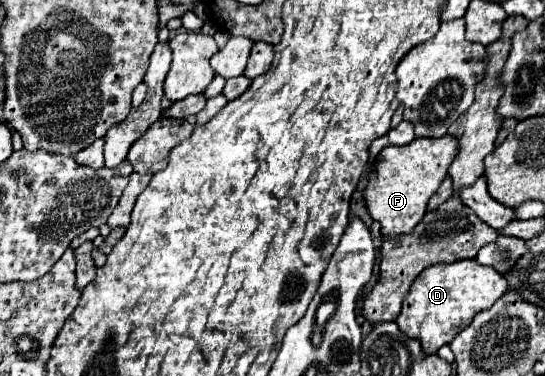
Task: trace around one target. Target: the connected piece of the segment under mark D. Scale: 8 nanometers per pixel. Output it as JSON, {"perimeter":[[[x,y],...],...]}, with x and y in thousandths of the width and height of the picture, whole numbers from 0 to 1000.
{"perimeter":[[[850,689],[835,699],[806,699],[780,715],[765,747],[754,758],[739,801],[736,838],[725,848],[732,875],[747,896],[772,902],[780,939],[802,939],[820,918],[850,870],[864,864],[872,832],[897,822],[916,790],[930,779],[930,742],[901,710],[879,705],[872,689]]]}

